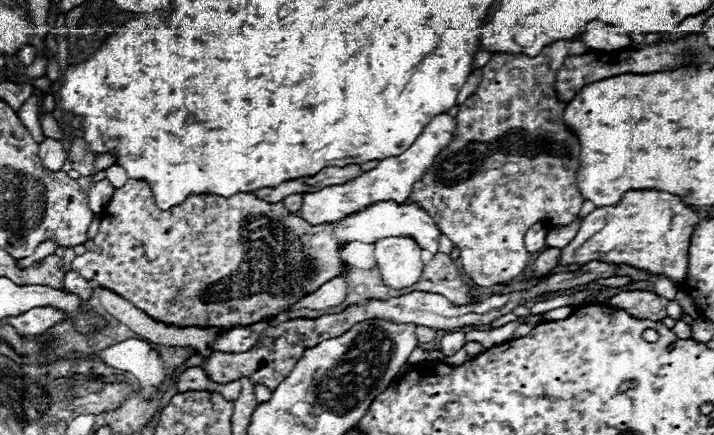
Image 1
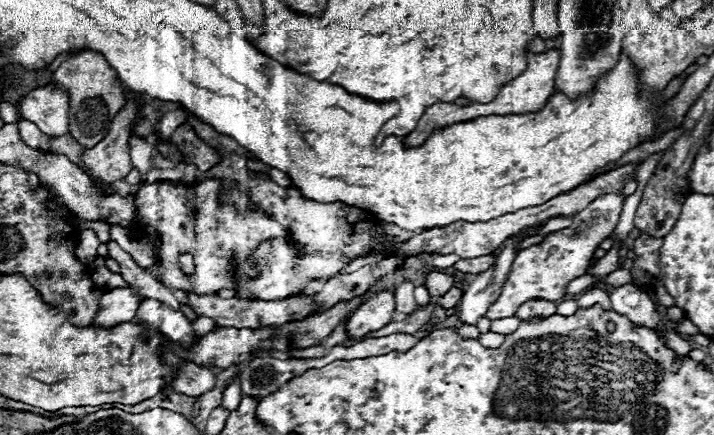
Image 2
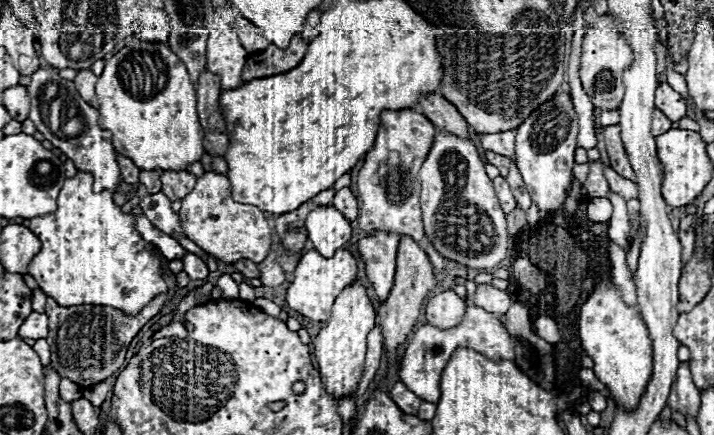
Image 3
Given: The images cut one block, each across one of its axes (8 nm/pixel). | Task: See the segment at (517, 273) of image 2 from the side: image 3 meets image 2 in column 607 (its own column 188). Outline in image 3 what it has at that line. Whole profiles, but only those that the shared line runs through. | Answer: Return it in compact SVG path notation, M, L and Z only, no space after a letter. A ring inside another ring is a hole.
M206 172L204 176L200 176L194 190L182 200L178 216L184 234L196 246L200 246L212 258L222 260L224 264L234 264L244 258L252 262L262 262L270 252L272 230L266 222L264 212L256 206L234 202L230 196L230 182L222 174Z

